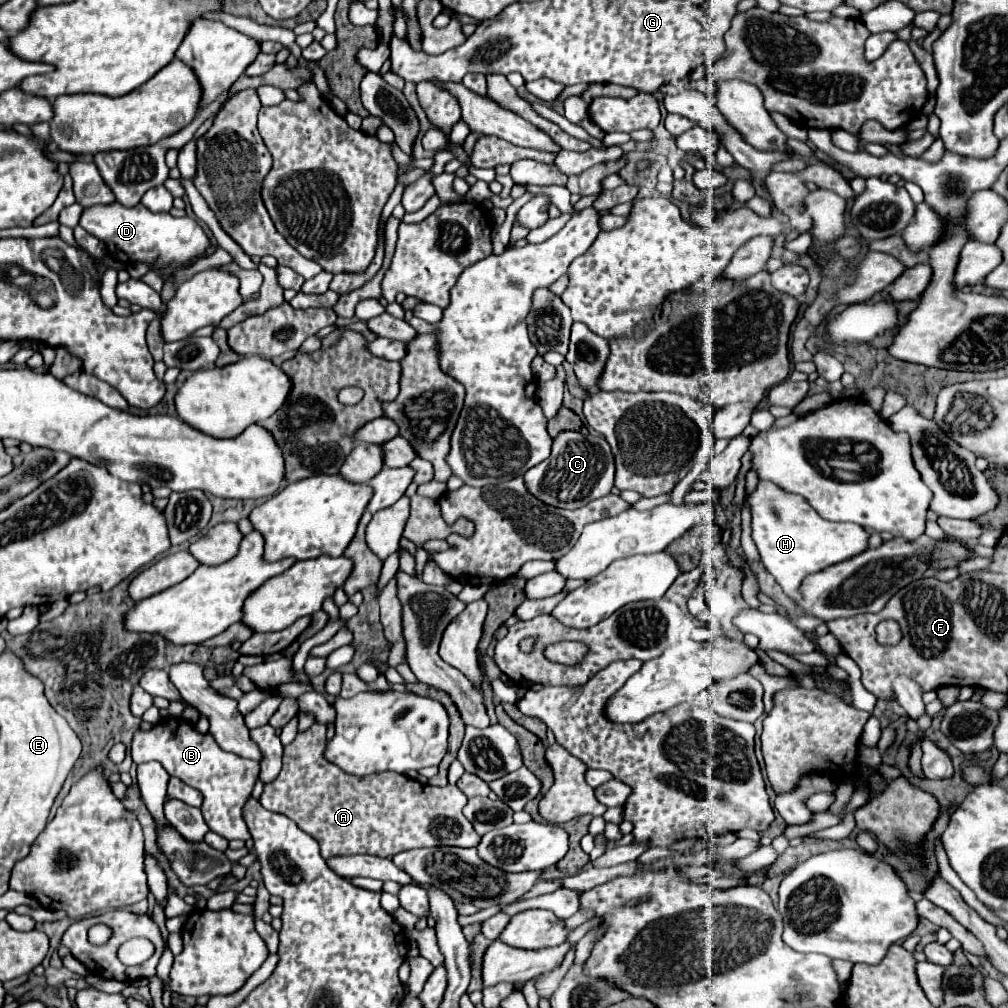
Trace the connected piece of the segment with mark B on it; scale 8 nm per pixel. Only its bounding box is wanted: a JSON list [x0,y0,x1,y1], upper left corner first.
[131,717,259,839]

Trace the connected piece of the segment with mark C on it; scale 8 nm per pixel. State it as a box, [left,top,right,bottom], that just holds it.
[525,431,613,509]

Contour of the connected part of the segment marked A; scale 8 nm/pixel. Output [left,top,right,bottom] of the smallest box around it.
[261,723,481,859]

